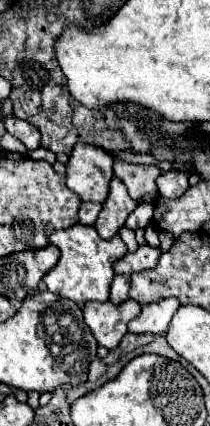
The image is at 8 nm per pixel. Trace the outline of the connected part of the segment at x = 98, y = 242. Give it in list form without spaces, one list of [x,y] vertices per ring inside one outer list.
[[[74,225],[66,231],[56,231],[50,235],[50,243],[60,249],[60,259],[54,269],[50,269],[44,275],[44,283],[48,291],[72,299],[78,305],[84,305],[88,301],[108,301],[110,293],[110,283],[114,277],[112,265],[126,255],[126,245],[124,241],[116,235],[112,239],[102,239],[94,227],[84,227],[84,225]]]

